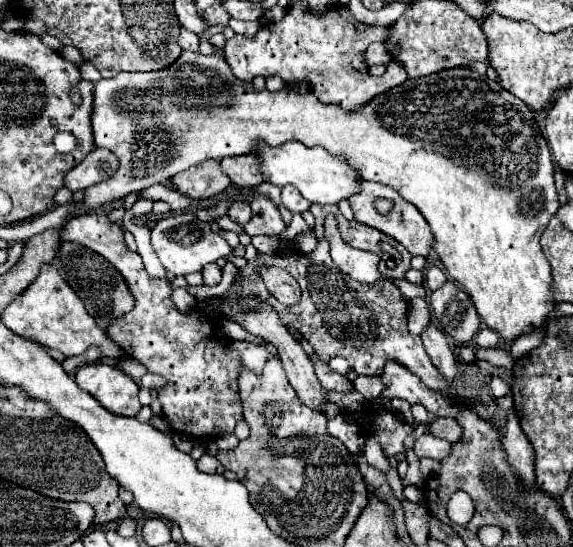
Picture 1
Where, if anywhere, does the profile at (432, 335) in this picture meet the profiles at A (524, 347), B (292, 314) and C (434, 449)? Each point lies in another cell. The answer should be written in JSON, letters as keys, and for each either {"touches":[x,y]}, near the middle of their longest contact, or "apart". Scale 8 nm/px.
{"A":"apart","B":{"touches":[432,361]},"C":"apart"}

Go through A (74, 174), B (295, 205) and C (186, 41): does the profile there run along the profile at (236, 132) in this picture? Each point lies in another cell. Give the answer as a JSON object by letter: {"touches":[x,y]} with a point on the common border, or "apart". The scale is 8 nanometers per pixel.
{"A":{"touches":[113,173]},"B":"apart","C":{"touches":[191,51]}}

